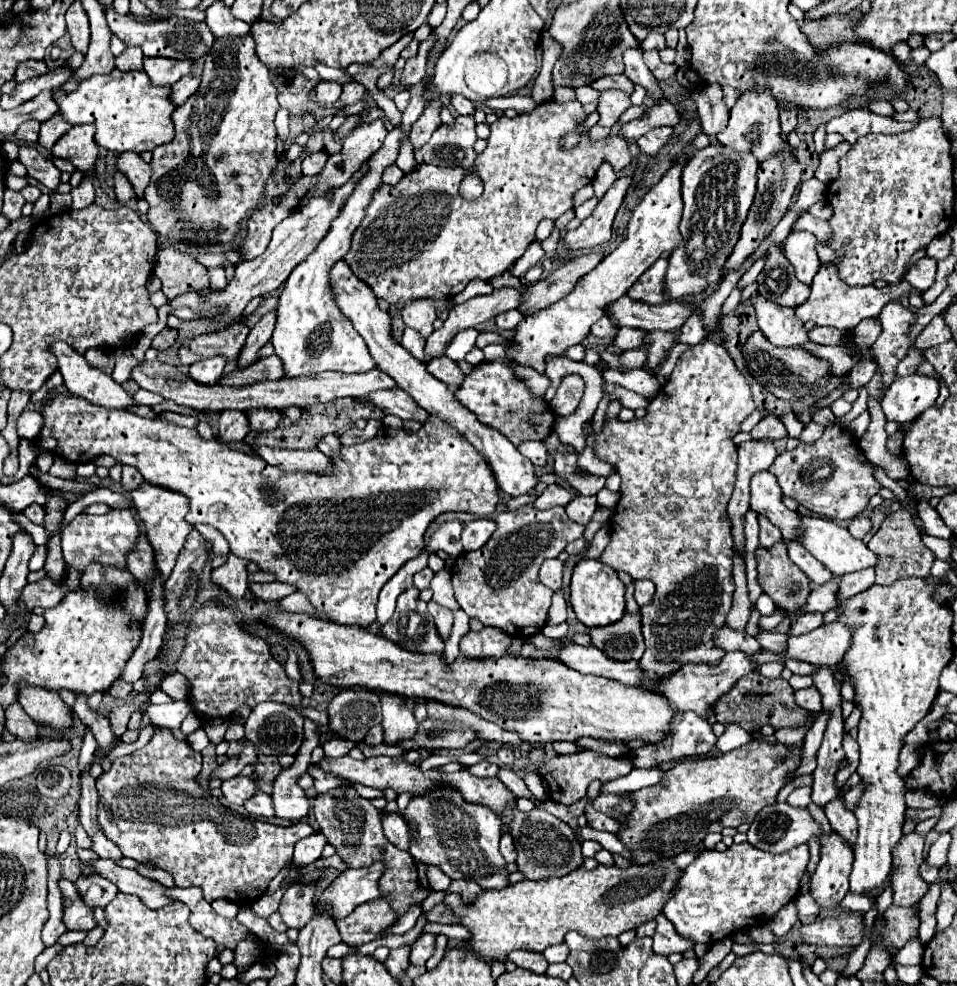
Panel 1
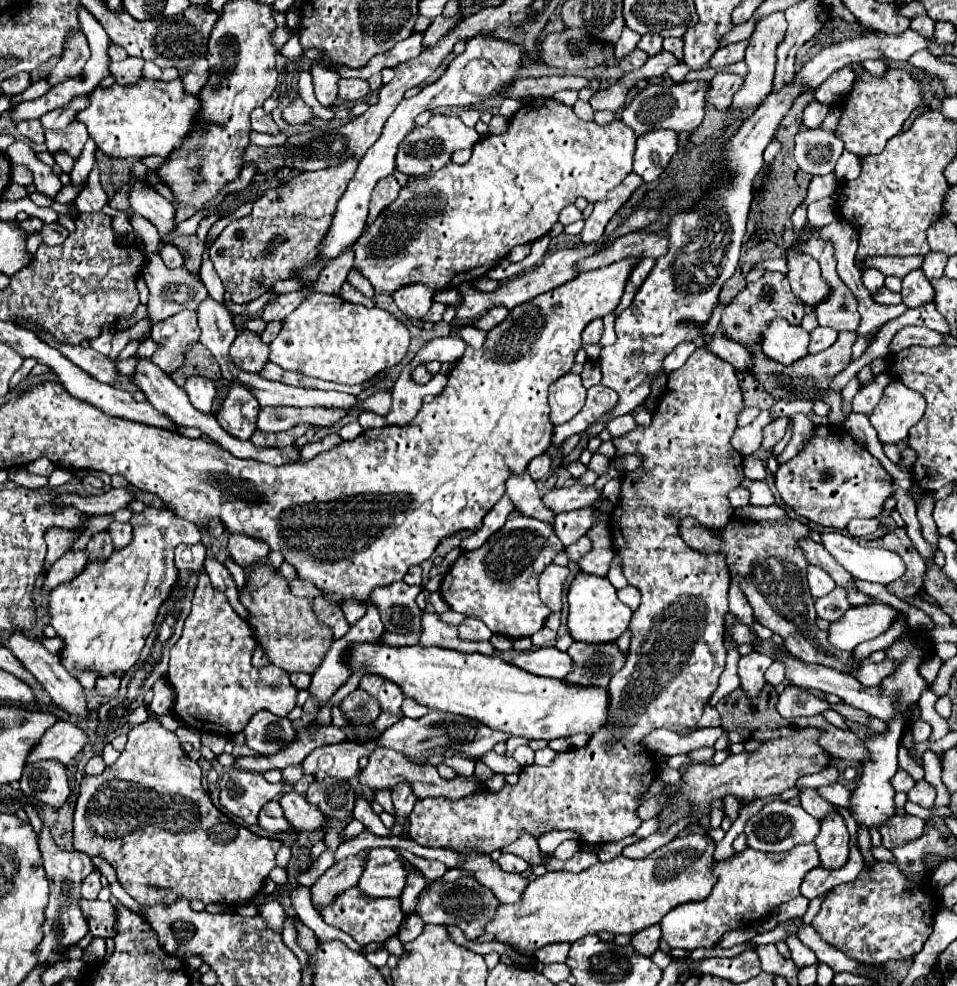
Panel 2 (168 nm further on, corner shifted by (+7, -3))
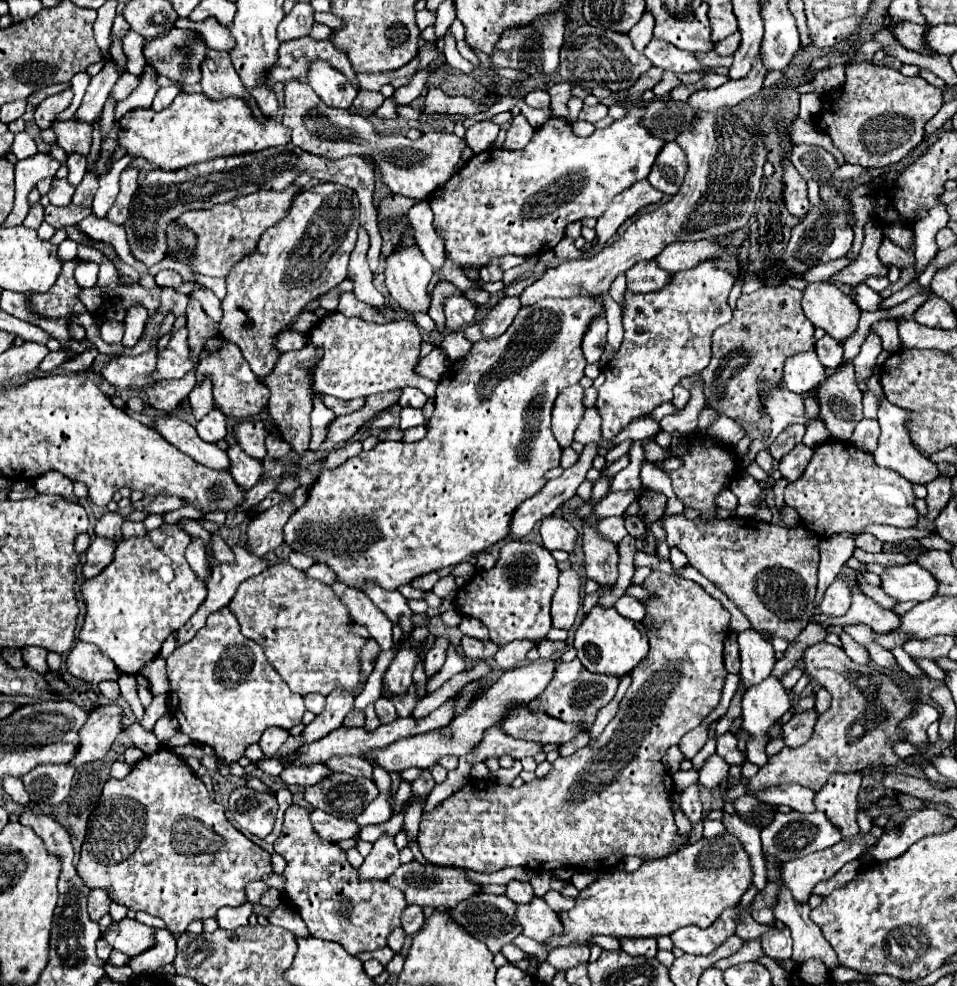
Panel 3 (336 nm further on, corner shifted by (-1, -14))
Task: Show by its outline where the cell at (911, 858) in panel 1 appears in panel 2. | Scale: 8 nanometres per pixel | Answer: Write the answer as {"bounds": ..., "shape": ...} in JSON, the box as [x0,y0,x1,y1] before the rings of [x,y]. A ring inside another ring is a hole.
{"bounds":[880,815,924,847],"shape":[[[896,815],[892,817],[892,821],[888,821],[888,825],[880,827],[880,835],[882,835],[882,845],[884,847],[896,847],[900,843],[912,841],[914,837],[920,837],[924,829],[924,821],[920,817],[914,815]]]}

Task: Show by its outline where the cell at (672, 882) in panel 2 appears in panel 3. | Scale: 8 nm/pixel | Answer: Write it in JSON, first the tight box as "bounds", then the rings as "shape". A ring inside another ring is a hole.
{"bounds":[542,832,752,950],"shape":[[[728,832],[718,838],[702,838],[694,844],[686,844],[684,848],[672,852],[668,858],[654,858],[644,860],[642,866],[636,872],[626,872],[620,868],[610,868],[598,874],[598,878],[578,892],[574,898],[574,908],[566,912],[558,912],[558,918],[564,926],[562,934],[556,934],[548,938],[542,946],[546,950],[554,950],[560,946],[586,946],[594,936],[614,936],[618,940],[622,938],[658,938],[668,936],[674,930],[696,924],[700,928],[708,928],[720,912],[732,904],[738,904],[740,896],[746,892],[746,888],[752,884],[752,870],[750,870],[750,858],[744,852],[738,838],[730,836]]]}

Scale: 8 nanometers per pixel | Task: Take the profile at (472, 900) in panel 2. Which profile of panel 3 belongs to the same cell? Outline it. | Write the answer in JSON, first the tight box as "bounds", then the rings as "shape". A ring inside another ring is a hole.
{"bounds":[446,894,522,954],"shape":[[[474,894],[468,900],[462,900],[456,906],[448,908],[446,912],[470,936],[476,936],[476,940],[484,942],[492,954],[498,954],[504,944],[512,942],[522,932],[520,922],[514,916],[514,904],[504,894],[500,894],[500,896],[496,896],[496,894]]]}

